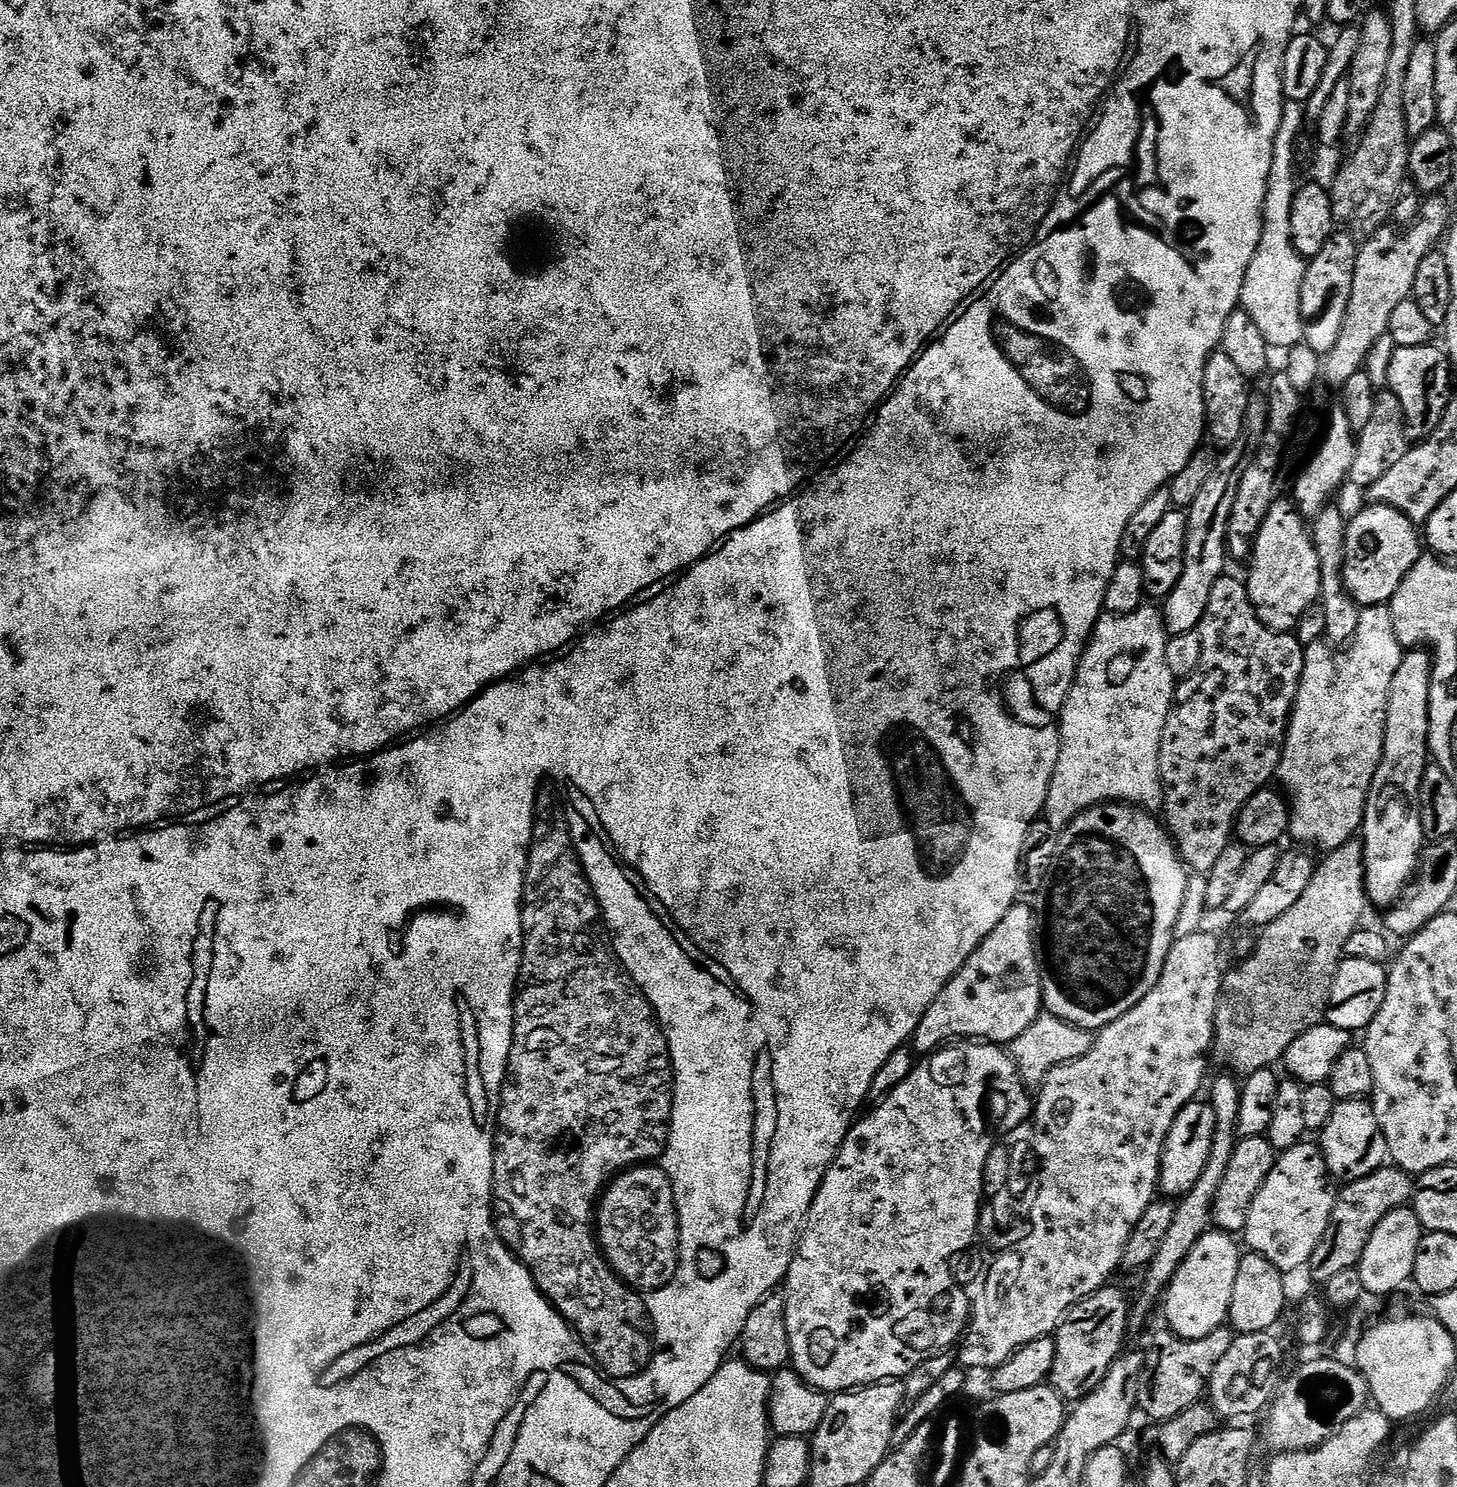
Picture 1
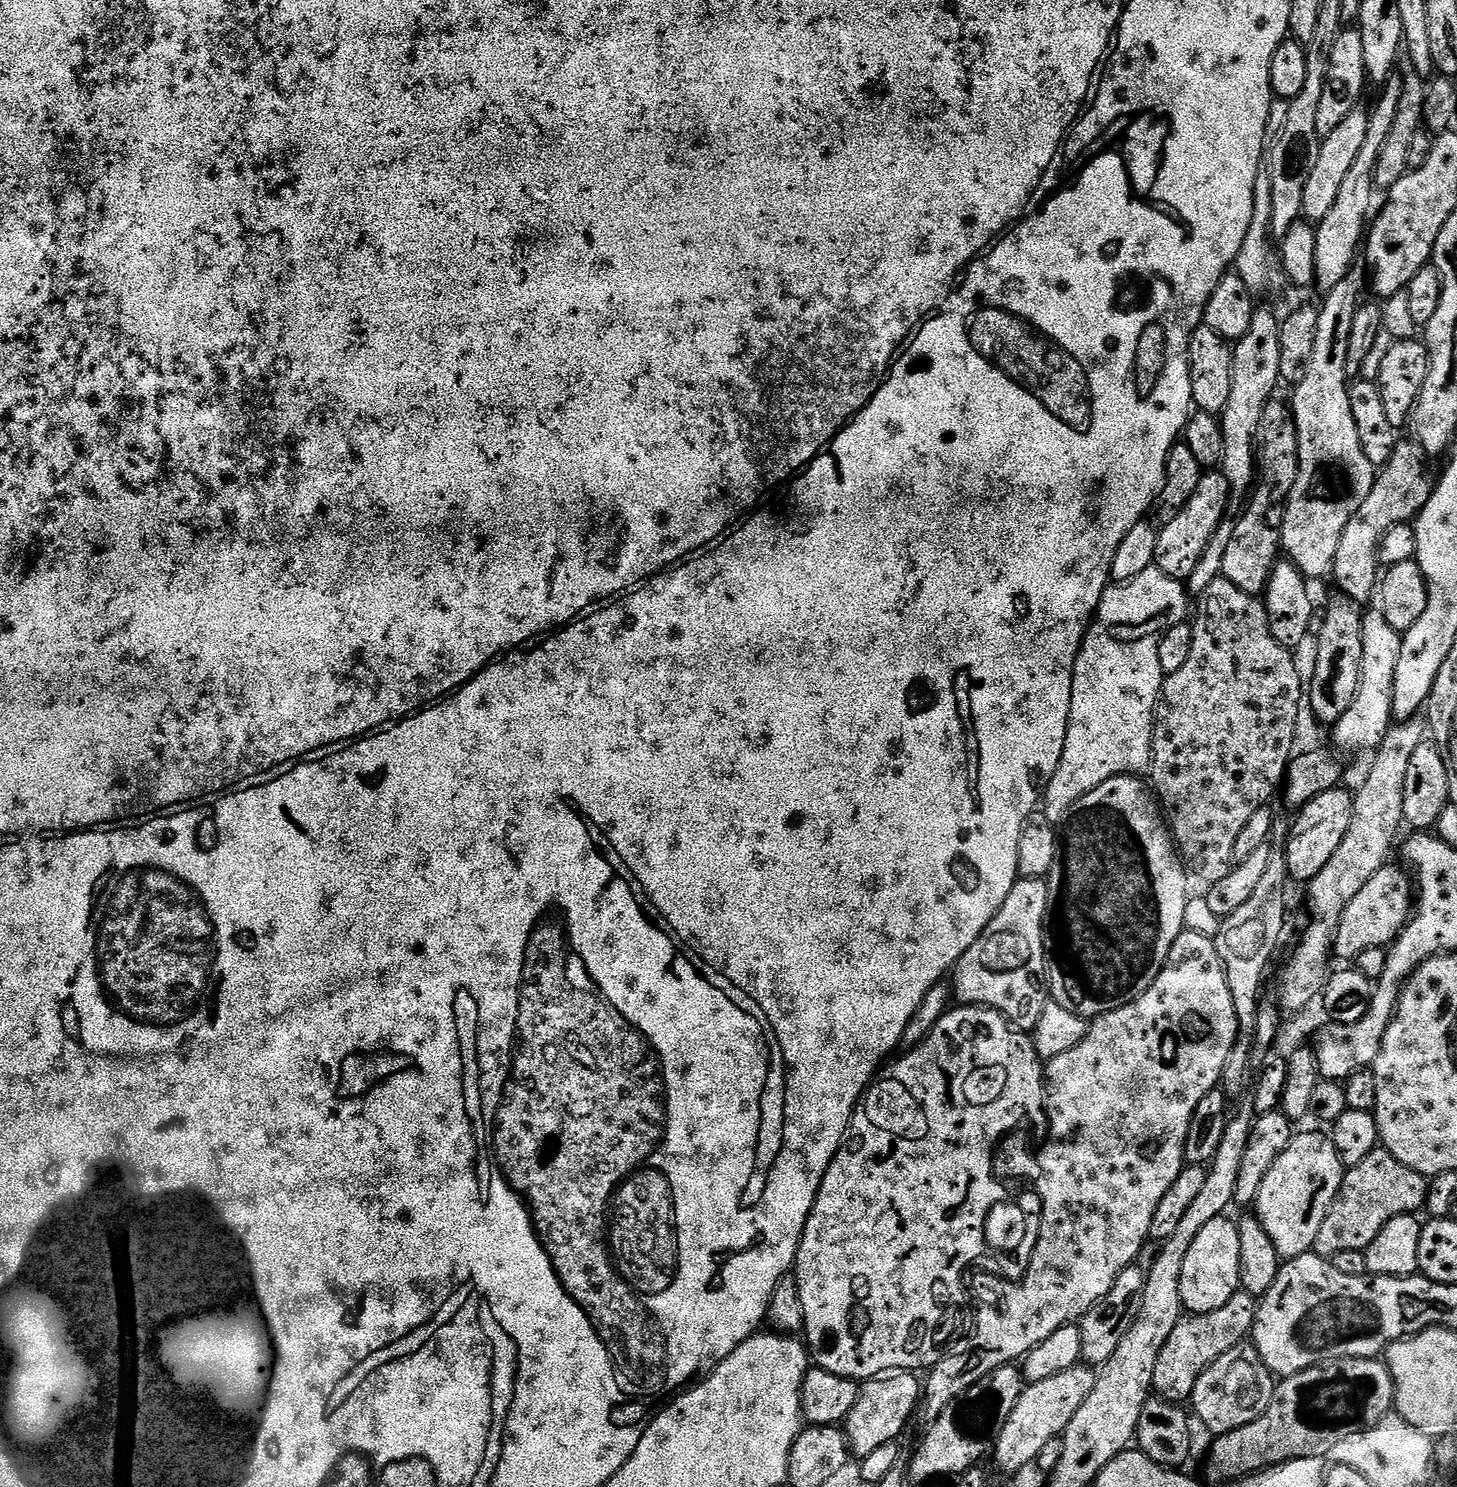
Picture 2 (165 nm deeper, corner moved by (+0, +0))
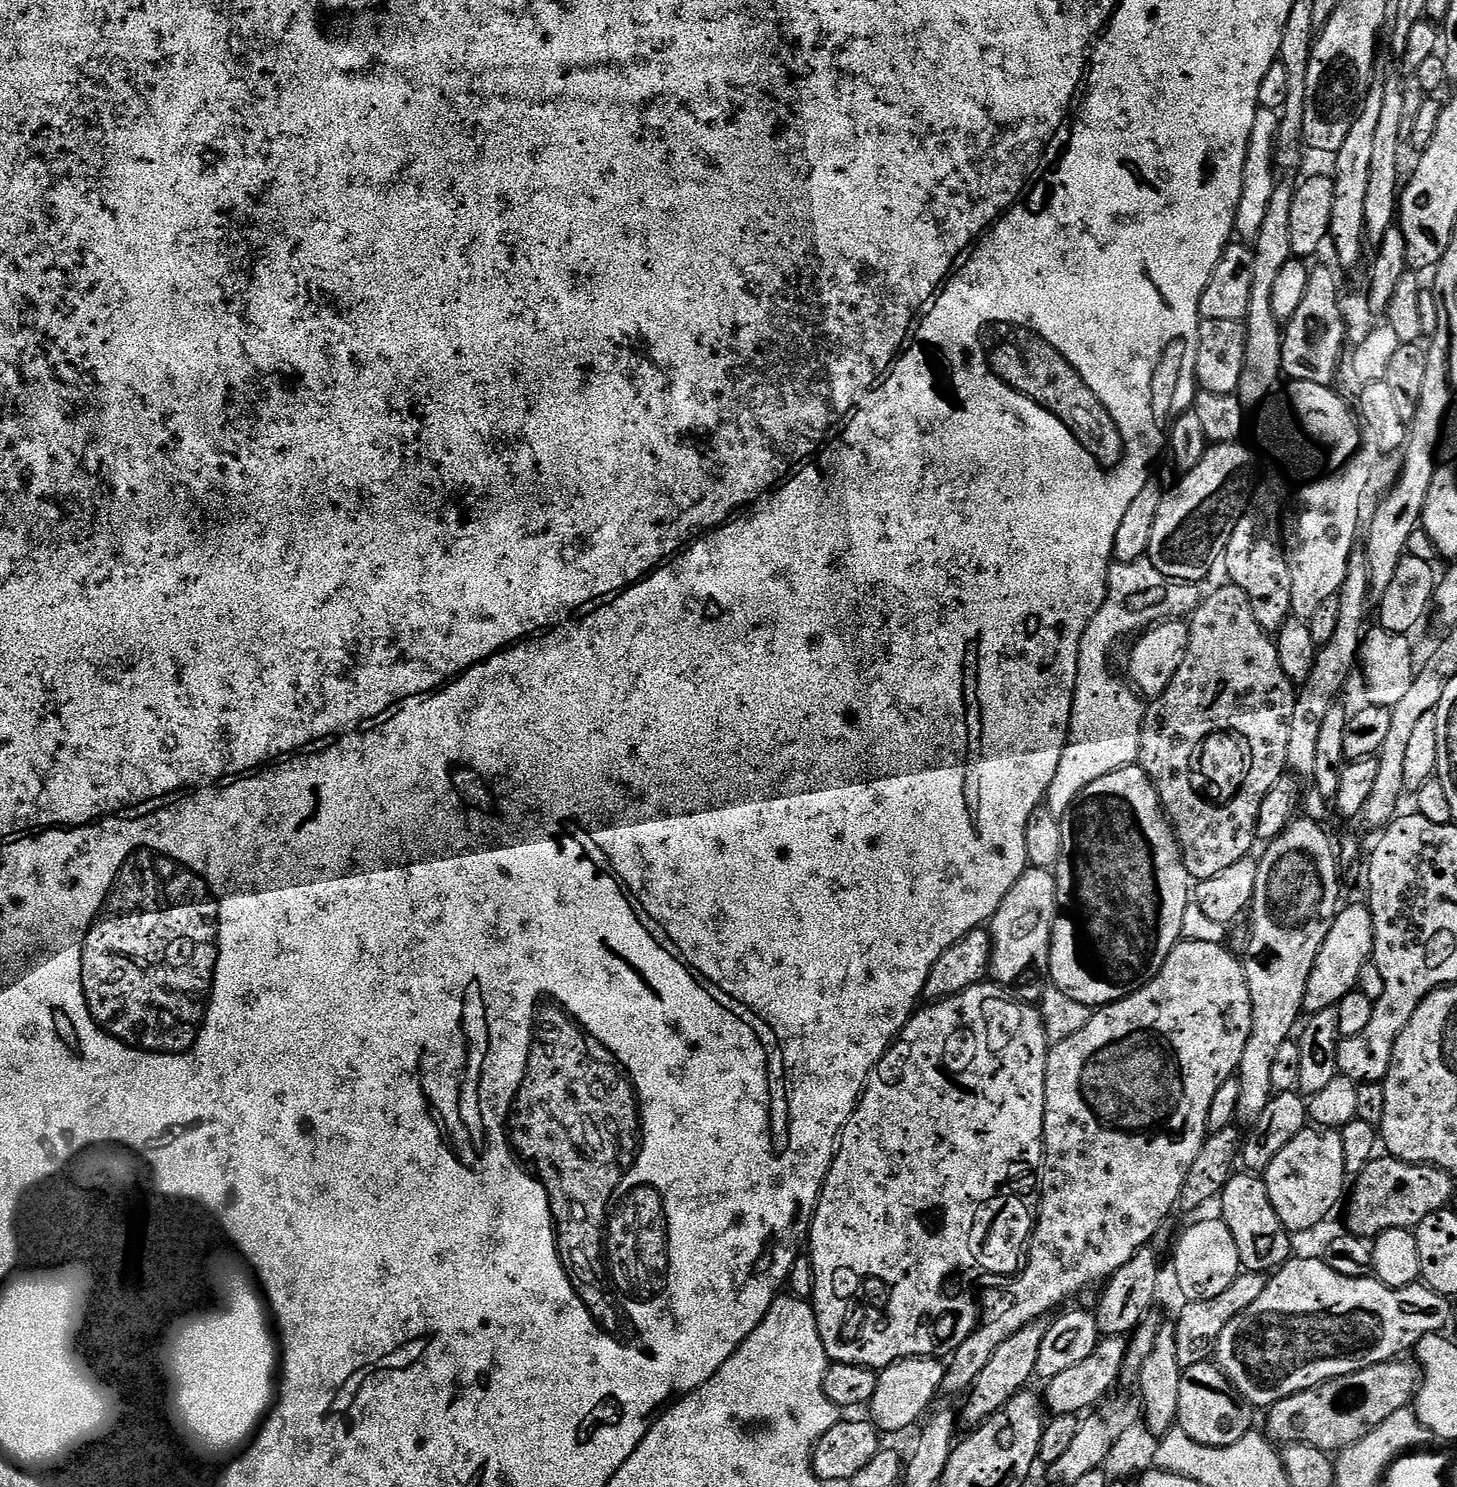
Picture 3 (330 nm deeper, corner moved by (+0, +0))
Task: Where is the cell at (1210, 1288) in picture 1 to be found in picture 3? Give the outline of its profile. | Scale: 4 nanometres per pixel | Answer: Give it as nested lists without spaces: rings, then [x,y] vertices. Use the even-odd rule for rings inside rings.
[[[1215,1219],[1190,1225],[1176,1244],[1176,1284],[1185,1301],[1218,1298],[1218,1294],[1229,1288],[1242,1271],[1234,1234],[1230,1234],[1223,1219]]]

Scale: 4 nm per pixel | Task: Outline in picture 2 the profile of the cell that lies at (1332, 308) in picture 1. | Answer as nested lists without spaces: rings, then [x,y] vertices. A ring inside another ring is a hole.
[[[1398,84],[1385,85],[1379,92],[1380,98],[1369,111],[1368,131],[1365,141],[1347,173],[1337,199],[1329,213],[1320,223],[1317,223],[1317,257],[1315,259],[1315,287],[1321,293],[1329,292],[1339,282],[1346,278],[1346,274],[1359,257],[1358,248],[1362,246],[1368,226],[1368,212],[1372,202],[1372,194],[1376,192],[1375,175],[1377,160],[1382,146],[1386,144],[1390,129],[1394,126],[1395,115],[1398,112],[1398,102],[1401,100],[1401,88]],[[1368,216],[1368,217],[1367,217]]]

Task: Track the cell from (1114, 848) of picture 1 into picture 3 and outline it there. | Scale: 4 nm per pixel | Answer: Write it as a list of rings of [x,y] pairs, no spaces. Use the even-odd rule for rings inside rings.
[[[1139,766],[1114,770],[1114,774],[1106,774],[1106,778],[1098,778],[1098,782],[1090,782],[1090,786],[1086,786],[1086,790],[1078,794],[1068,813],[1062,817],[1060,825],[1062,826],[1062,854],[1054,869],[1058,898],[1052,927],[1052,944],[1048,947],[1048,974],[1051,983],[1058,990],[1062,990],[1062,994],[1074,998],[1074,1002],[1082,1002],[1082,1006],[1099,1010],[1106,1004],[1113,1004],[1142,990],[1160,973],[1170,950],[1174,950],[1174,946],[1182,939],[1183,914],[1186,913],[1190,903],[1190,877],[1184,865],[1184,856],[1180,852],[1180,841],[1177,840],[1171,823],[1164,814],[1164,808],[1160,805],[1152,779]]]

